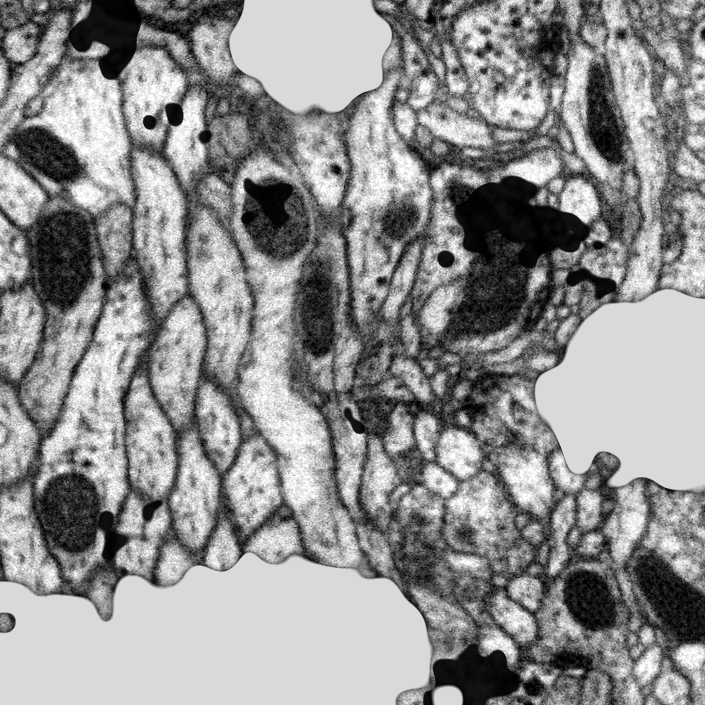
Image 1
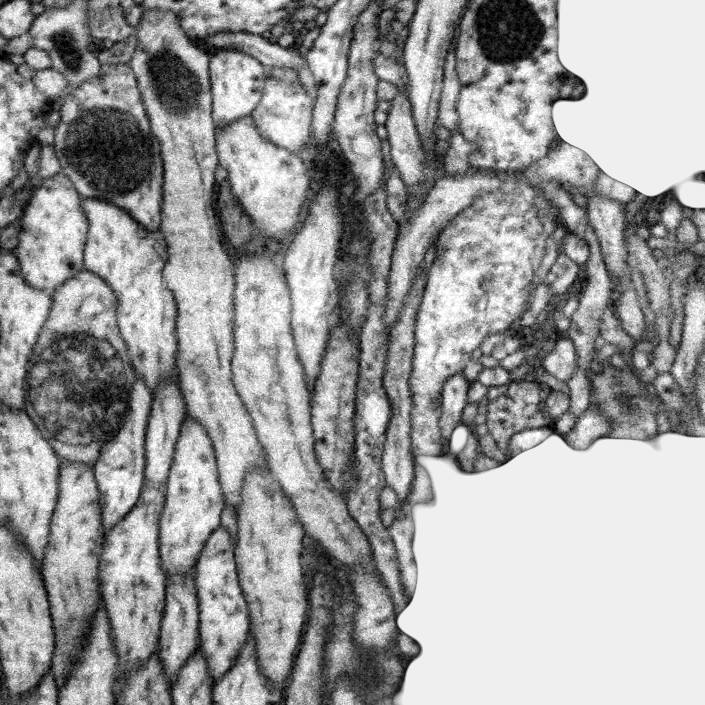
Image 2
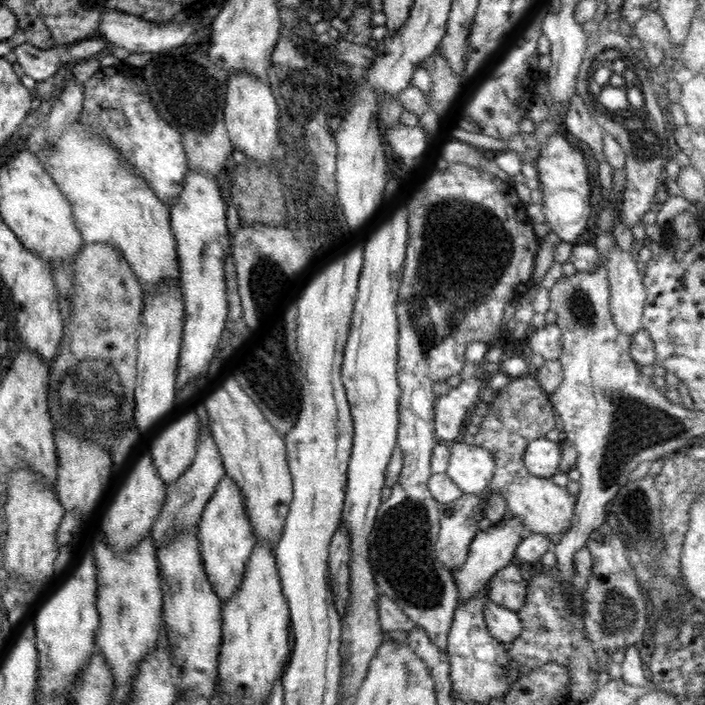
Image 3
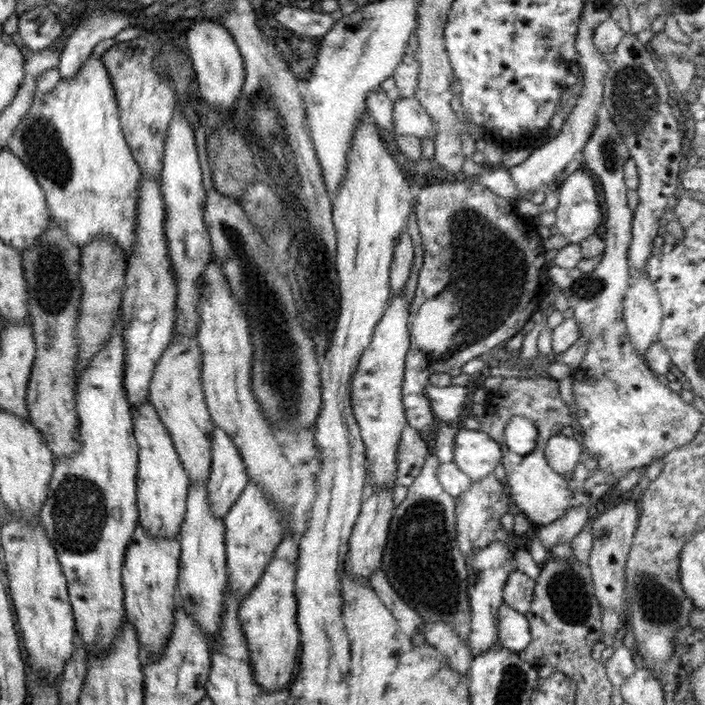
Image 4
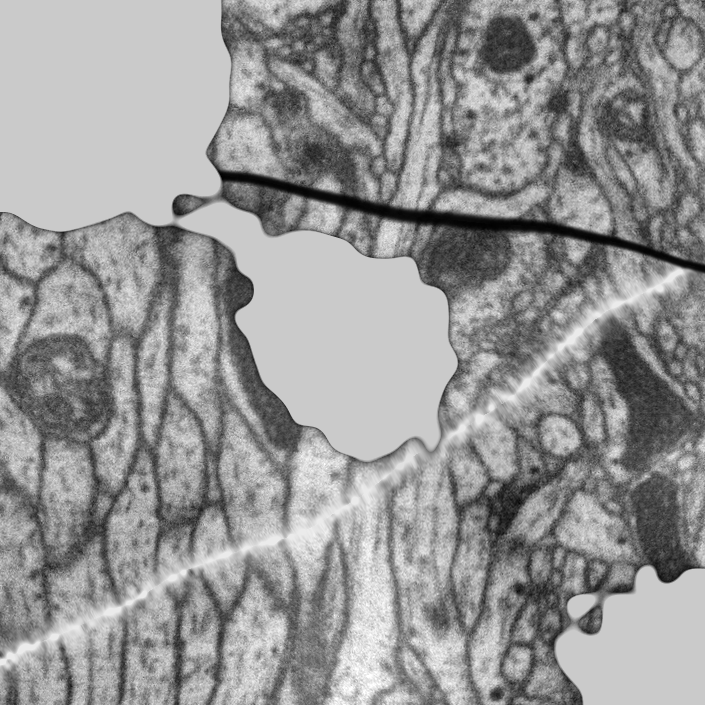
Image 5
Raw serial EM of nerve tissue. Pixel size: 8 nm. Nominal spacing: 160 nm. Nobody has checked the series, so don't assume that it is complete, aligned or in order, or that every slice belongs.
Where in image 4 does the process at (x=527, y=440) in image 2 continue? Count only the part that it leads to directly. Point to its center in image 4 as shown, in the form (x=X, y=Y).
(x=561, y=453)

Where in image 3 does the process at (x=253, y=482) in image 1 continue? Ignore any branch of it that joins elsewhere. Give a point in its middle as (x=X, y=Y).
(x=225, y=536)

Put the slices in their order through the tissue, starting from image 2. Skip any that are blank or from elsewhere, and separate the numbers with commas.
2, 5, 3, 4, 1

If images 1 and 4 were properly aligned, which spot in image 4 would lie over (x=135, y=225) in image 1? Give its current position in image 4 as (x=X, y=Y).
(x=126, y=230)

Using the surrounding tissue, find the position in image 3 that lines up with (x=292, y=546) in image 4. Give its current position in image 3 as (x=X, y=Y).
(x=282, y=518)

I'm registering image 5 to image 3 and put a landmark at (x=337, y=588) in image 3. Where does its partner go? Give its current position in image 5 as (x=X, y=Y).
(x=343, y=588)

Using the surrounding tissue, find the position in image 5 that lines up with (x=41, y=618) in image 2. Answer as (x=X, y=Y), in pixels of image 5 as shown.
(x=39, y=624)

